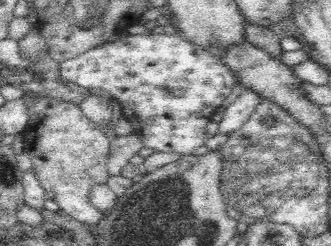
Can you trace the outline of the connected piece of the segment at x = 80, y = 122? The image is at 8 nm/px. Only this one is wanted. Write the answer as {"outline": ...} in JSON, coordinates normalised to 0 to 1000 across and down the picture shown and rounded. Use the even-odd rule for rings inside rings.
{"outline":[[[130,378],[82,382],[69,402],[88,492],[63,553],[73,614],[94,642],[100,707],[136,776],[160,780],[184,862],[251,911],[299,911],[317,866],[275,833],[269,793],[278,760],[323,748],[332,724],[323,667],[335,561],[257,476],[227,419],[187,415]]]}

